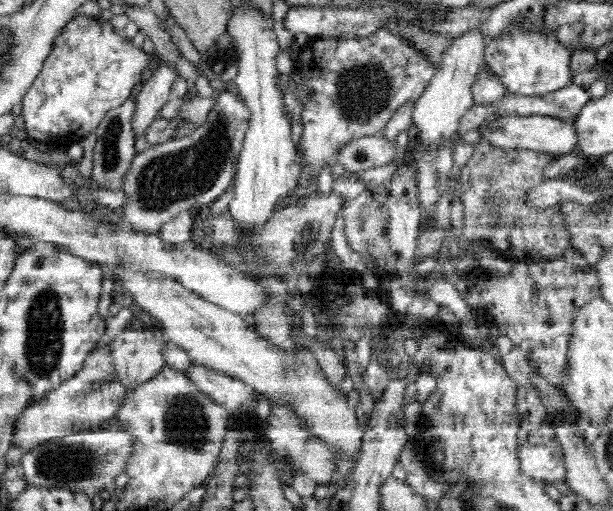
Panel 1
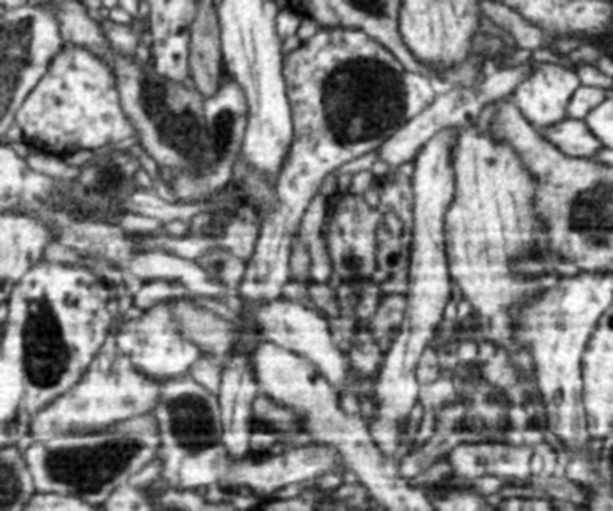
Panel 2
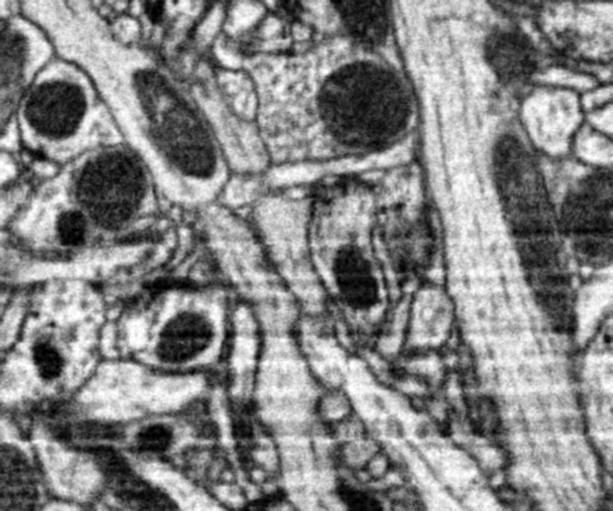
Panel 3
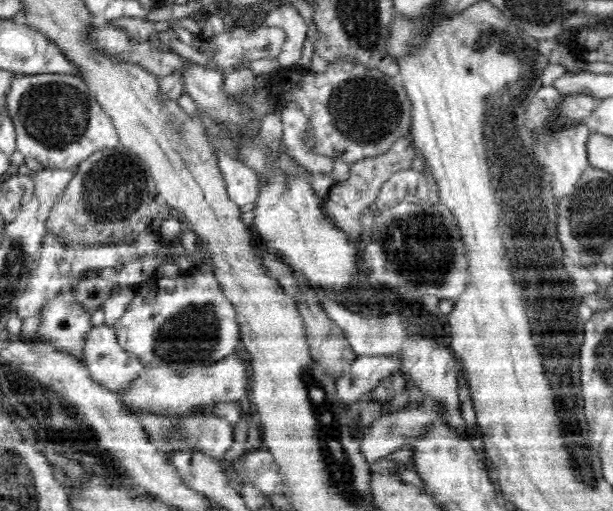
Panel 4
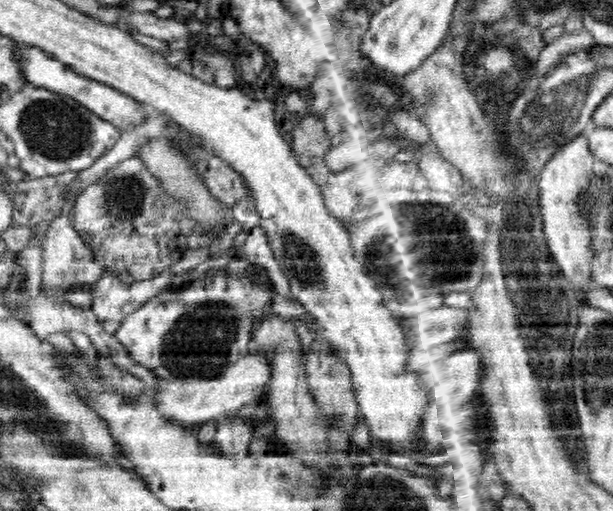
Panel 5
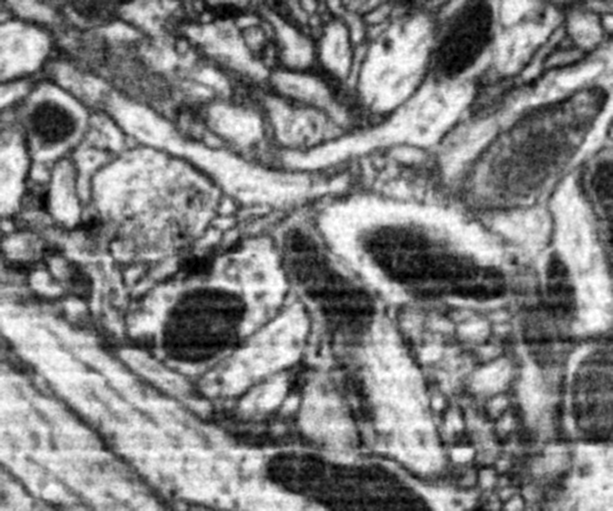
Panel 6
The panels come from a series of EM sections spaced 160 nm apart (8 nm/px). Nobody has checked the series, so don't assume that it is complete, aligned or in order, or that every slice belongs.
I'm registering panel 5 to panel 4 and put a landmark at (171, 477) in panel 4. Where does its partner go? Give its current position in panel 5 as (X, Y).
(175, 489)

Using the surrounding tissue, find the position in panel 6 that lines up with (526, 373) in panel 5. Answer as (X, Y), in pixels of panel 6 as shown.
(530, 385)

